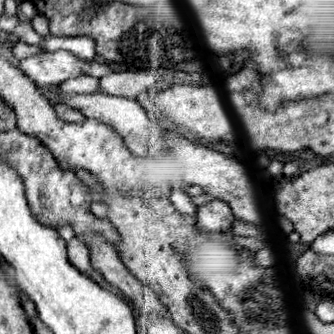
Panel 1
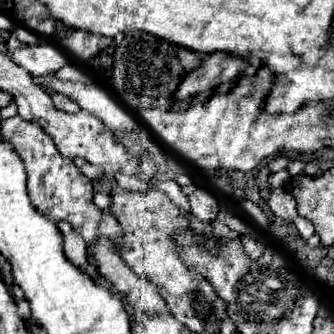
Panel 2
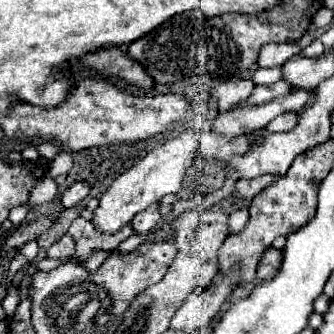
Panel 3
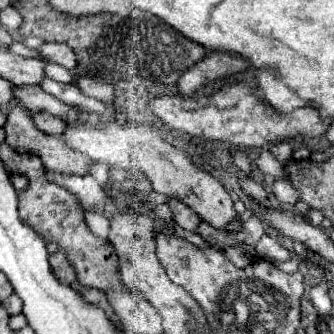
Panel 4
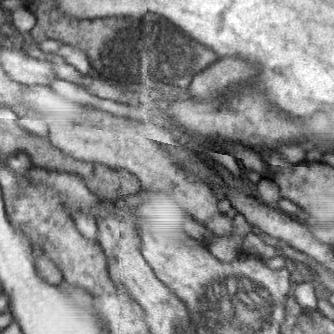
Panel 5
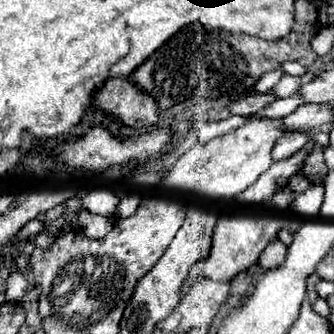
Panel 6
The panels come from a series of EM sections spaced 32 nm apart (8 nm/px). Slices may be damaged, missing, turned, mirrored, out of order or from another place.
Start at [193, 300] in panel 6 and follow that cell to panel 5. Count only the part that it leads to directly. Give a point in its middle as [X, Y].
[123, 320]

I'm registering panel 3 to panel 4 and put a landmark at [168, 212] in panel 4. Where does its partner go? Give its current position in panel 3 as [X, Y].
[165, 212]

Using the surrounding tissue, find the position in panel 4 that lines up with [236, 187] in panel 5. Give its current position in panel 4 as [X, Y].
[250, 189]

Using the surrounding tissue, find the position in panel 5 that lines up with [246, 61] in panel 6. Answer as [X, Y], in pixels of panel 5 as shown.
[100, 44]

